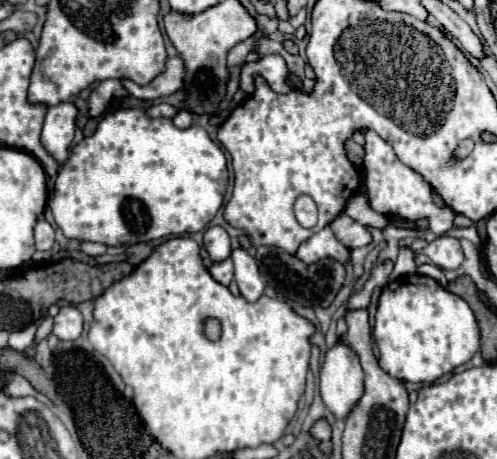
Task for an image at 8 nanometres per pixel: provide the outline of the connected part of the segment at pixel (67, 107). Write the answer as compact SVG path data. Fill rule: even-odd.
M66 101L66 103L54 105L46 111L40 141L42 141L44 149L56 161L66 161L68 147L74 139L74 131L76 131L76 107L70 101Z

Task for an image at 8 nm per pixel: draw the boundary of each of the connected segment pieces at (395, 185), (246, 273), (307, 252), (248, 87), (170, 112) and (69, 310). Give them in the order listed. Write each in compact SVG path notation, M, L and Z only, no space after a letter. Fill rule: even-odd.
M374 131L364 133L364 185L368 191L370 207L374 211L380 211L384 215L396 215L408 221L428 219L430 231L436 235L444 235L448 229L452 229L454 213L448 207L436 207L430 185L410 167L406 167L394 153L392 145L382 141Z
M244 249L232 251L232 261L234 261L234 279L238 283L240 295L250 303L258 301L265 291L266 282L260 277L256 261Z
M324 227L316 235L312 235L308 241L304 241L296 253L302 263L310 265L316 263L318 259L336 259L342 265L350 259L350 249L346 249L332 233L330 227Z
M268 55L260 61L254 63L246 63L242 65L242 77L240 77L240 89L244 93L252 93L254 91L254 77L260 75L262 79L266 79L266 83L270 85L272 91L276 93L288 93L290 87L286 85L286 77L288 77L288 69L286 63L280 55Z
M160 103L160 105L152 105L148 109L148 115L152 115L152 117L174 117L178 111L180 111L180 107L174 107L174 105L168 105L168 103Z
M64 305L54 317L52 333L60 341L76 341L82 335L82 329L84 329L84 319L74 305Z

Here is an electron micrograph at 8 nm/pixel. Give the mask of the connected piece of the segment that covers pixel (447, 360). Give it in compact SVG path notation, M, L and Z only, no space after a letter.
M424 275L400 277L382 289L372 335L380 349L380 359L378 359L380 367L394 379L412 381L412 383L432 383L440 379L444 373L456 369L458 365L468 363L474 357L474 353L480 349L478 323L468 303L458 295L448 293L434 279L428 279Z

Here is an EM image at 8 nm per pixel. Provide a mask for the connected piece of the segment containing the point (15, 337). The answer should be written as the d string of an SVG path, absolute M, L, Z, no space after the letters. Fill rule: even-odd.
M36 321L36 323L30 325L28 329L22 329L22 331L12 333L12 335L8 337L8 345L6 345L6 347L24 353L24 351L32 345L32 341L34 341L34 333L36 333L36 327L38 327L38 325L40 325L40 321Z

